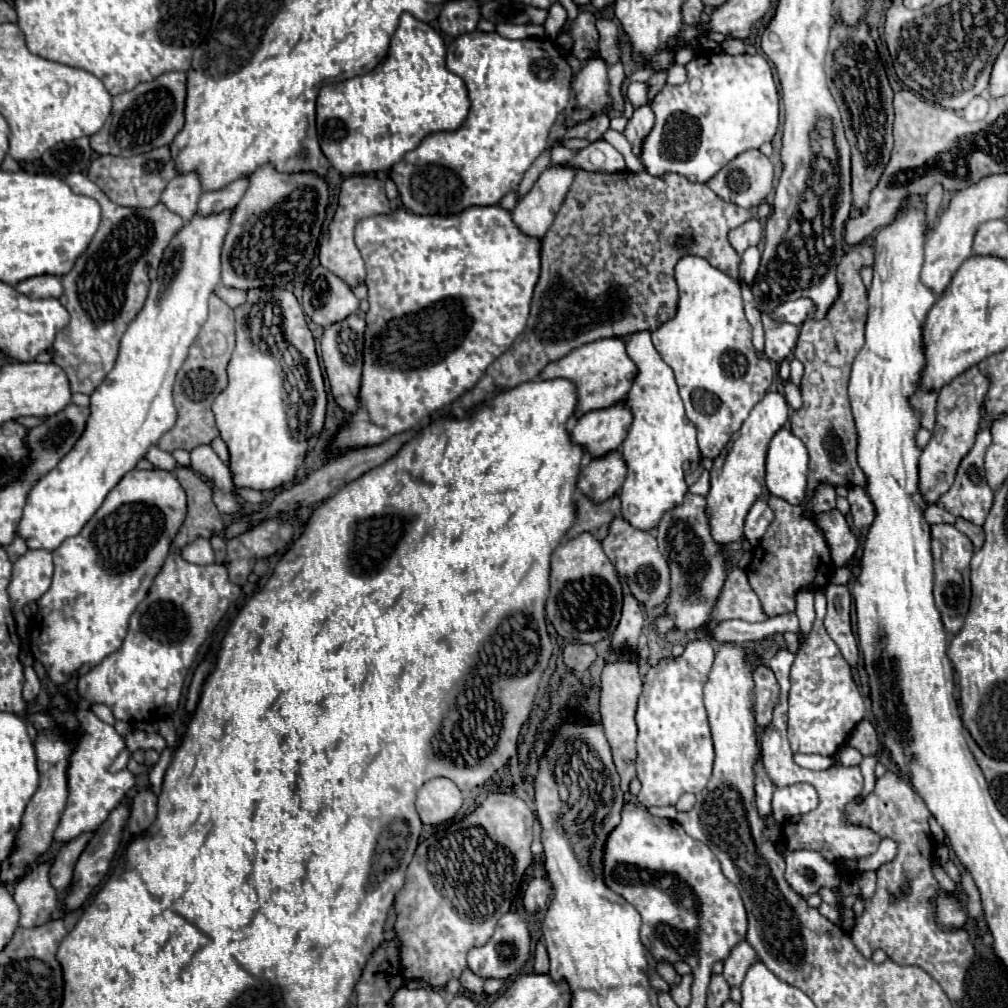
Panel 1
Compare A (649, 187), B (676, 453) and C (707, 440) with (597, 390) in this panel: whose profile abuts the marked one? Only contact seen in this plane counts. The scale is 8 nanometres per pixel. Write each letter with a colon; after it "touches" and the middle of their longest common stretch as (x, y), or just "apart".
A: touches (572, 350)
B: touches (633, 364)
C: apart

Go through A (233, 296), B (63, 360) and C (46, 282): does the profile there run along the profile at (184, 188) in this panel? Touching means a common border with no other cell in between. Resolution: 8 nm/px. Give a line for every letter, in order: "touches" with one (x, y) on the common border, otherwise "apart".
A: apart
B: touches (173, 212)
C: apart

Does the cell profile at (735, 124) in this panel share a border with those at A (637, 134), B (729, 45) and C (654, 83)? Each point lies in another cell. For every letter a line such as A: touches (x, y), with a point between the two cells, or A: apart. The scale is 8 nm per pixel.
A: touches (651, 129)
B: touches (731, 54)
C: touches (657, 93)

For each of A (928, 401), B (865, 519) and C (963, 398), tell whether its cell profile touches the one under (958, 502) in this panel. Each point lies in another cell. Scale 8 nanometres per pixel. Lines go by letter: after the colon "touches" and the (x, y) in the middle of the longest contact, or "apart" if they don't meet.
A: apart
B: apart
C: touches (958, 466)

